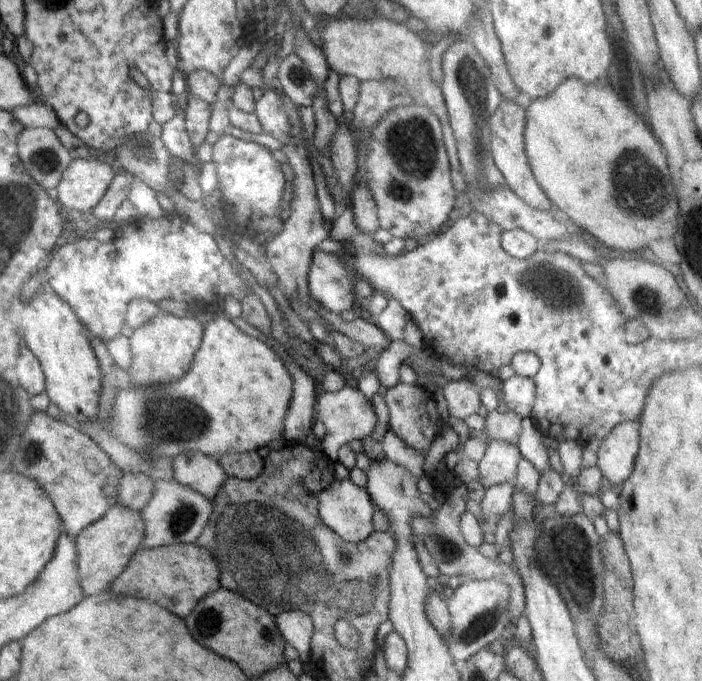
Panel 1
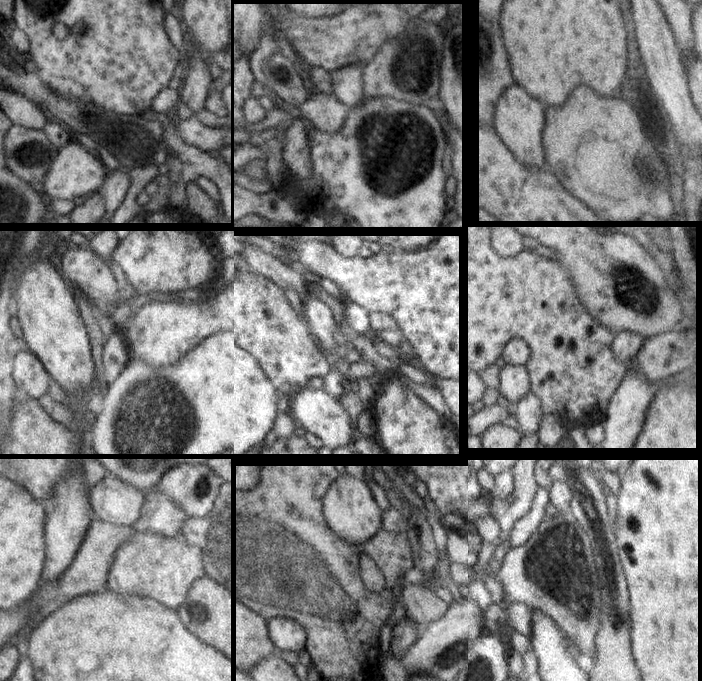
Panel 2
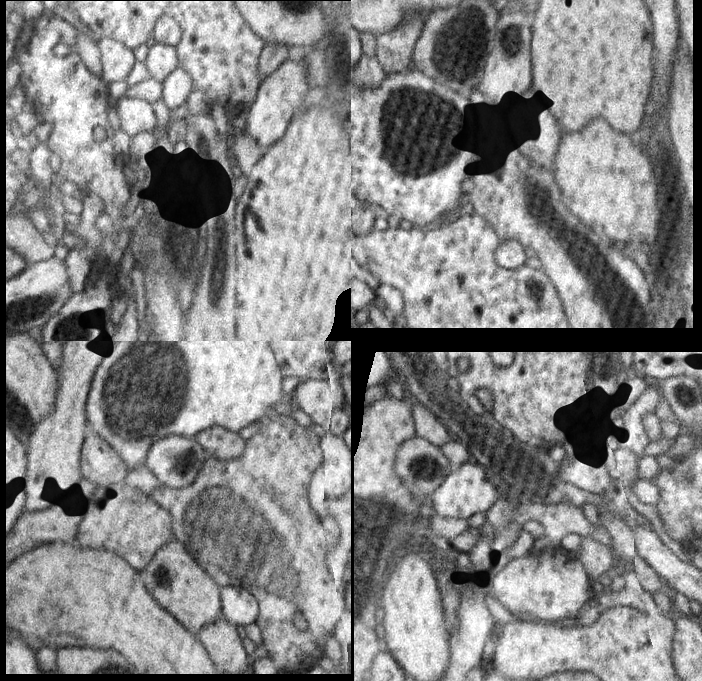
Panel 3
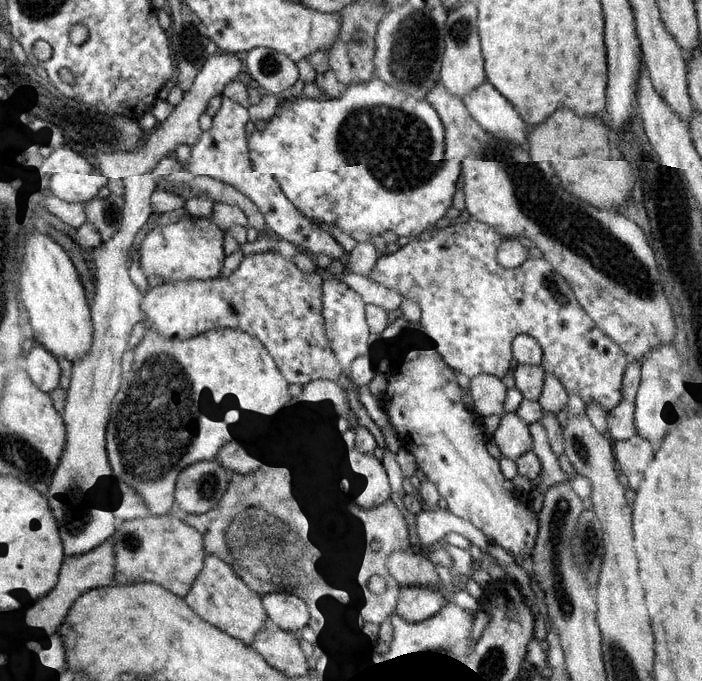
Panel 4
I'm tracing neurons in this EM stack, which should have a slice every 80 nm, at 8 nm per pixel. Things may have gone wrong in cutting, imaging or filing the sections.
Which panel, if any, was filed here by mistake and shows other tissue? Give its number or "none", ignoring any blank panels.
none

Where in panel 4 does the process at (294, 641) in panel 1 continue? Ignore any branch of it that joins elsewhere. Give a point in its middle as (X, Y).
(289, 613)

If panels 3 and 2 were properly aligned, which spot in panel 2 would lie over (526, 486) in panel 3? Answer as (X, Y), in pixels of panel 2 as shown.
(129, 154)

